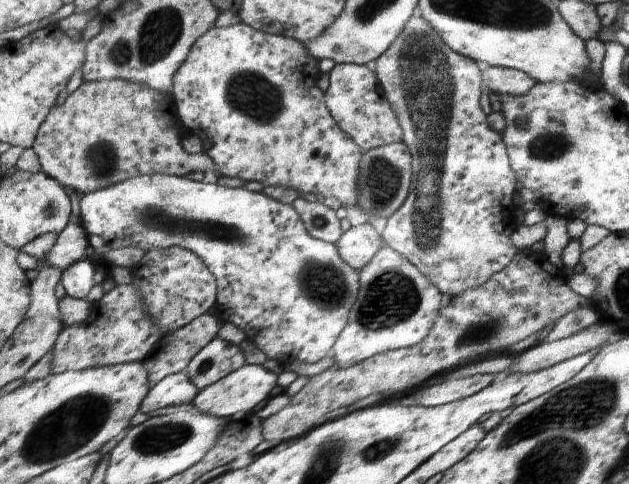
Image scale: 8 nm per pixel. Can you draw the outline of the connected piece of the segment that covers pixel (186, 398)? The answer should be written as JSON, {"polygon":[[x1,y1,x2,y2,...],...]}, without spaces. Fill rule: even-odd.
{"polygon":[[177,372,168,375,157,385,151,385,148,397,141,407,143,413,153,413,171,405,192,404,199,389,189,379,187,373]]}

